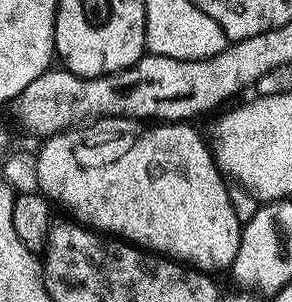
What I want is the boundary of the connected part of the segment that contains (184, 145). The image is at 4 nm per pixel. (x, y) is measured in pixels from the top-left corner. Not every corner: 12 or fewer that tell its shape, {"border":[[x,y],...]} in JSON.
{"border":[[99,117],[41,140],[71,220],[198,271],[243,220],[200,132]]}

